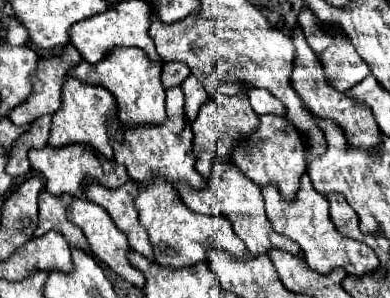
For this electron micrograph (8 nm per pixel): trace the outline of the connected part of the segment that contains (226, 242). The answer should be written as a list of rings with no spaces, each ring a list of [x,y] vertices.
[[[155,180],[151,186],[139,186],[139,196],[135,200],[135,206],[139,210],[141,226],[145,226],[145,230],[149,232],[149,240],[155,250],[155,260],[161,266],[175,270],[175,268],[207,262],[209,248],[221,248],[241,262],[247,260],[247,248],[235,236],[231,222],[227,222],[227,218],[191,212],[187,206],[183,206],[175,190],[167,186],[167,182],[163,180]]]

